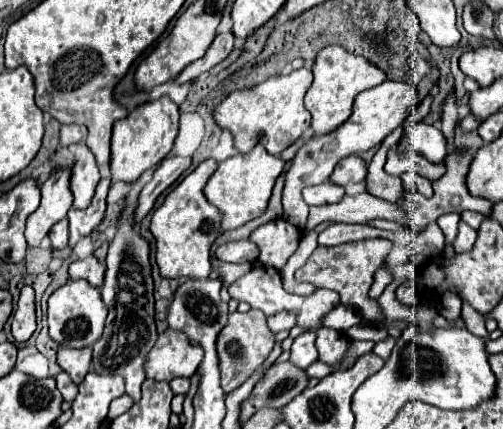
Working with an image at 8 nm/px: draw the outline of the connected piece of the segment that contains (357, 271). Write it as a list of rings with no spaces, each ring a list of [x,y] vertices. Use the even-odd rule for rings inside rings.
[[[364,239],[364,241],[354,241],[354,243],[342,243],[336,247],[316,247],[314,253],[308,257],[306,265],[296,271],[296,281],[306,281],[306,283],[312,283],[314,287],[326,287],[326,289],[338,291],[340,303],[356,307],[364,321],[406,329],[406,327],[410,327],[408,321],[404,321],[404,319],[388,321],[382,315],[382,307],[380,307],[378,299],[372,299],[368,295],[372,281],[374,281],[374,271],[384,263],[384,259],[392,251],[392,247],[394,247],[394,243],[388,239]]]

